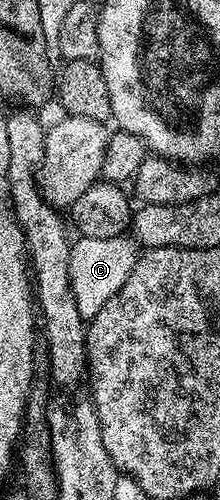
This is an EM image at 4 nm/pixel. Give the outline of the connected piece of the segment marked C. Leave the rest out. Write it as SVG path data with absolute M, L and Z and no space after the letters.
M77 237L69 252L69 278L71 294L76 300L77 311L83 320L94 318L104 306L123 287L131 275L138 256L134 254L136 244L131 237Z

